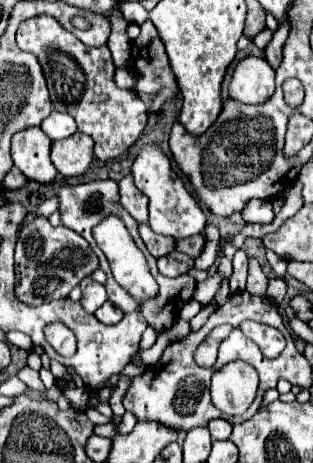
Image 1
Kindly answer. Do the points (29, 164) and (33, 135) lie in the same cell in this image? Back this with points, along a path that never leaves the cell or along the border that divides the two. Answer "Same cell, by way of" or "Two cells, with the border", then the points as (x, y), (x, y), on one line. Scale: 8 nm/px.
Same cell, by way of (31, 158)

